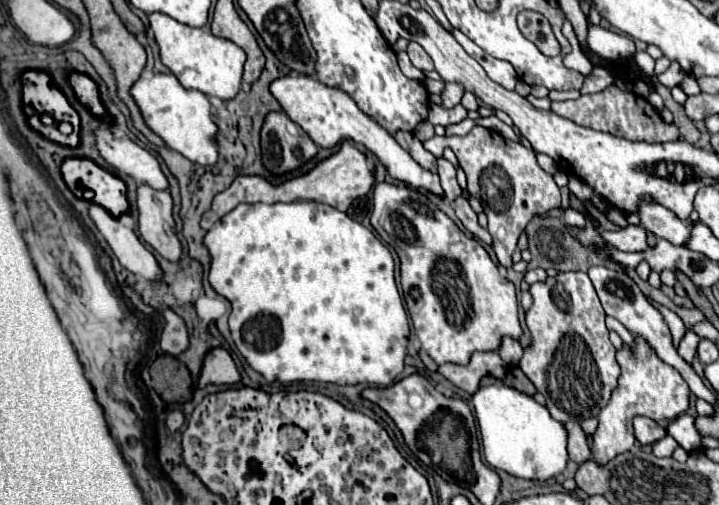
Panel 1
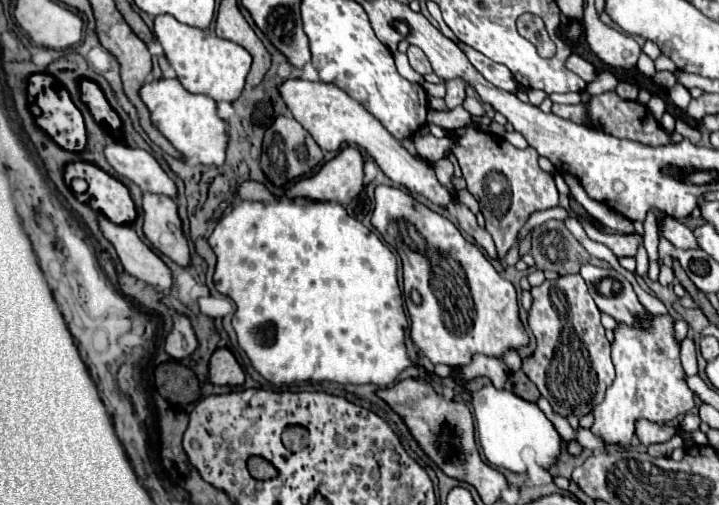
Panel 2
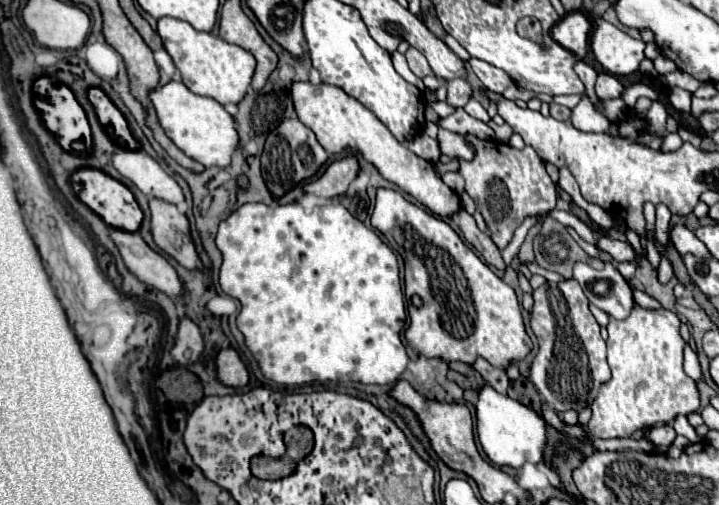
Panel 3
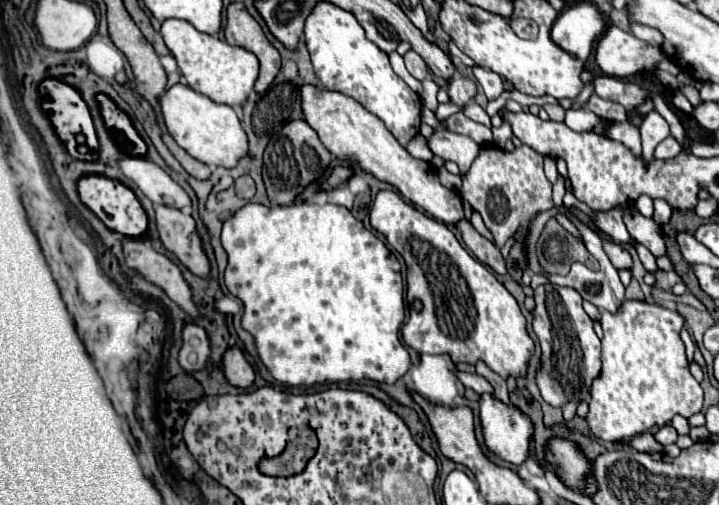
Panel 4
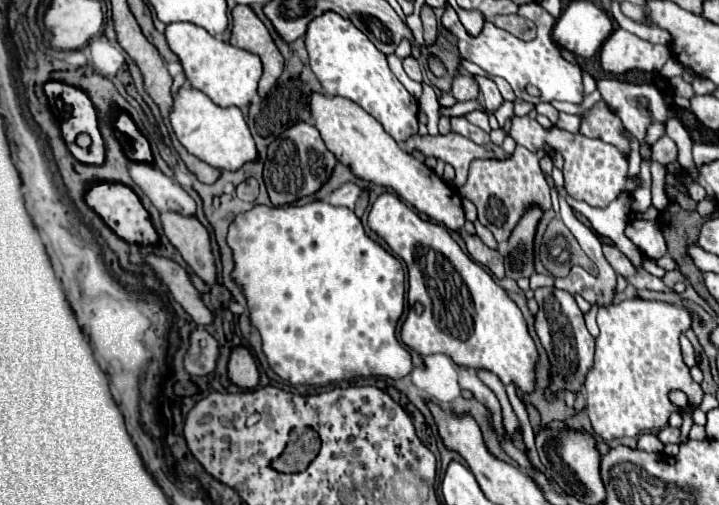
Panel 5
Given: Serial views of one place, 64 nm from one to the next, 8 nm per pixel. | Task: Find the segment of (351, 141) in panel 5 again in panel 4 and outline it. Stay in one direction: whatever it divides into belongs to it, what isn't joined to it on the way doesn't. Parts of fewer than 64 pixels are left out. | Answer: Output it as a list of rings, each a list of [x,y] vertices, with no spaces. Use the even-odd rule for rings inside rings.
[[[304,86],[302,88],[302,110],[304,110],[306,122],[316,130],[322,144],[338,160],[352,160],[358,164],[362,172],[372,174],[380,182],[392,184],[394,188],[398,188],[398,192],[406,200],[410,200],[414,206],[424,210],[434,220],[454,226],[464,218],[460,194],[456,190],[442,186],[438,180],[436,168],[430,162],[412,158],[408,150],[400,146],[398,140],[388,132],[384,122],[372,112],[368,112],[362,104],[358,104],[356,100],[340,92],[328,92],[316,86]]]

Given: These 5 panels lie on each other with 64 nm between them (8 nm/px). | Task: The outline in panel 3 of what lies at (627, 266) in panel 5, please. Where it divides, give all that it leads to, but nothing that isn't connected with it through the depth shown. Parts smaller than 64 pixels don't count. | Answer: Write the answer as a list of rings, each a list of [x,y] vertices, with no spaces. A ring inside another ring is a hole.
[[[598,236],[598,246],[612,256],[614,262],[632,262],[634,260],[634,250],[628,242],[614,240],[610,236]]]

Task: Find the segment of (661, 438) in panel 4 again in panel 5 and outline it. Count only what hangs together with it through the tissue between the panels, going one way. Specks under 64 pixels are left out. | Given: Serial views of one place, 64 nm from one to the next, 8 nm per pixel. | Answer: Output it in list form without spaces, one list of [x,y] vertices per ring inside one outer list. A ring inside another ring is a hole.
[[[666,426],[658,432],[658,438],[664,442],[664,444],[680,444],[680,428],[672,428],[672,426]]]

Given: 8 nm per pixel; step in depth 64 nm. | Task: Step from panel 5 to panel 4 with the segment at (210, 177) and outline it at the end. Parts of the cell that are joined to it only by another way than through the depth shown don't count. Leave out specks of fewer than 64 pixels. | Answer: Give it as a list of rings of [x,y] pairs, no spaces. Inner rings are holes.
[[[178,156],[178,160],[182,162],[184,170],[186,170],[190,176],[194,176],[194,178],[198,178],[198,180],[208,180],[208,178],[210,178],[210,168],[208,168],[206,164],[202,164],[202,162],[198,162],[198,160],[190,158],[190,156]]]

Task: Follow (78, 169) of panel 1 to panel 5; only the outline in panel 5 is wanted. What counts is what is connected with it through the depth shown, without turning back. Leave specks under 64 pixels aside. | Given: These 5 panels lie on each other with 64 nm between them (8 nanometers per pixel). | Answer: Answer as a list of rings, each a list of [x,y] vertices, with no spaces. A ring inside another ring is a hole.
[[[96,184],[96,188],[90,188],[86,192],[86,204],[128,244],[136,244],[136,246],[158,244],[160,236],[150,220],[150,214],[142,206],[140,198],[132,192],[132,188],[128,188],[124,184]]]

